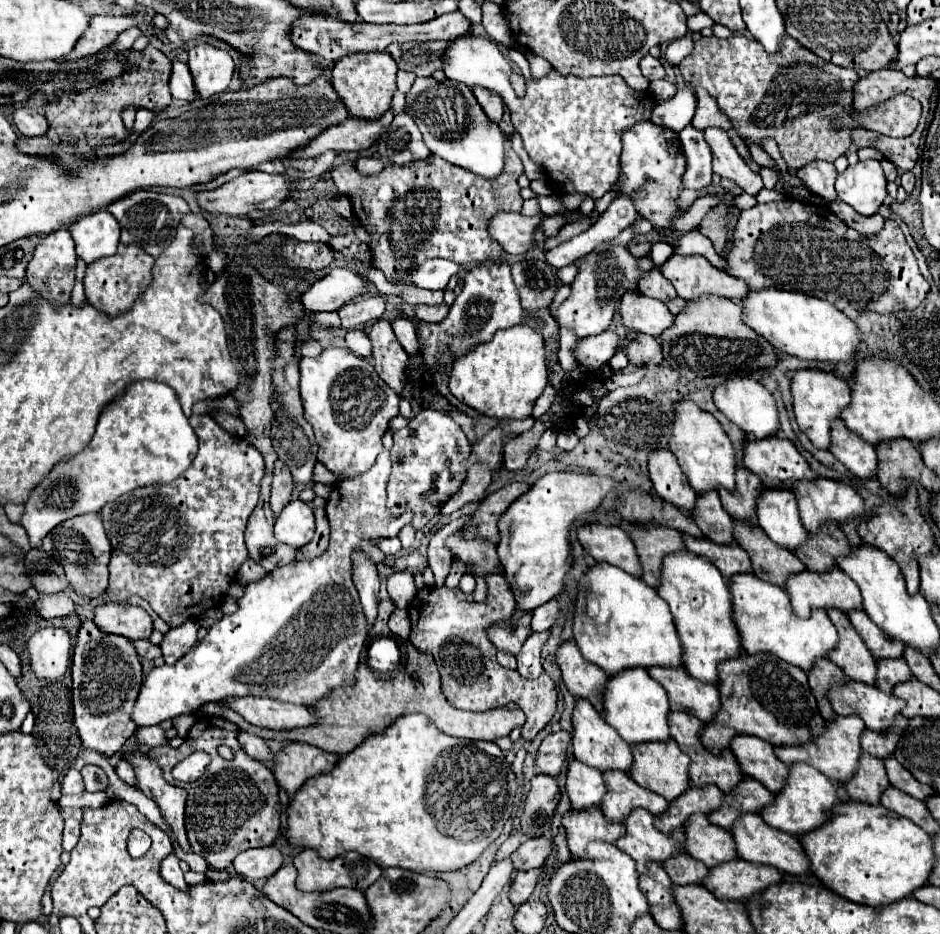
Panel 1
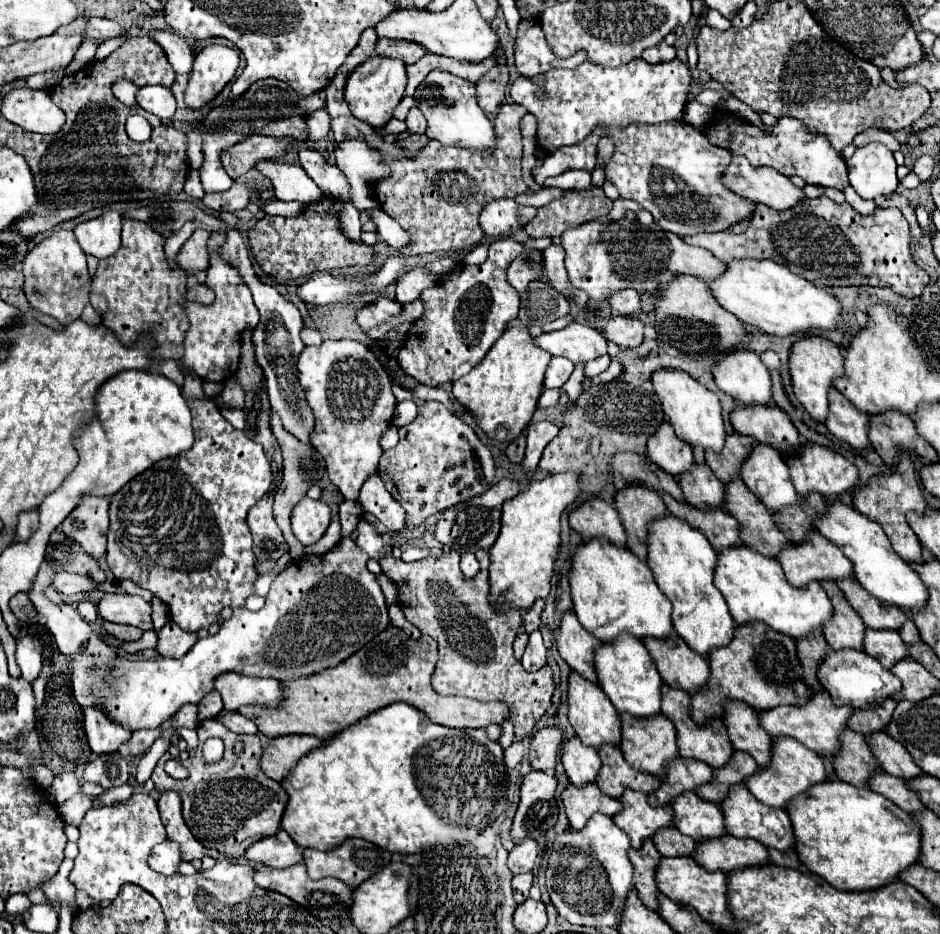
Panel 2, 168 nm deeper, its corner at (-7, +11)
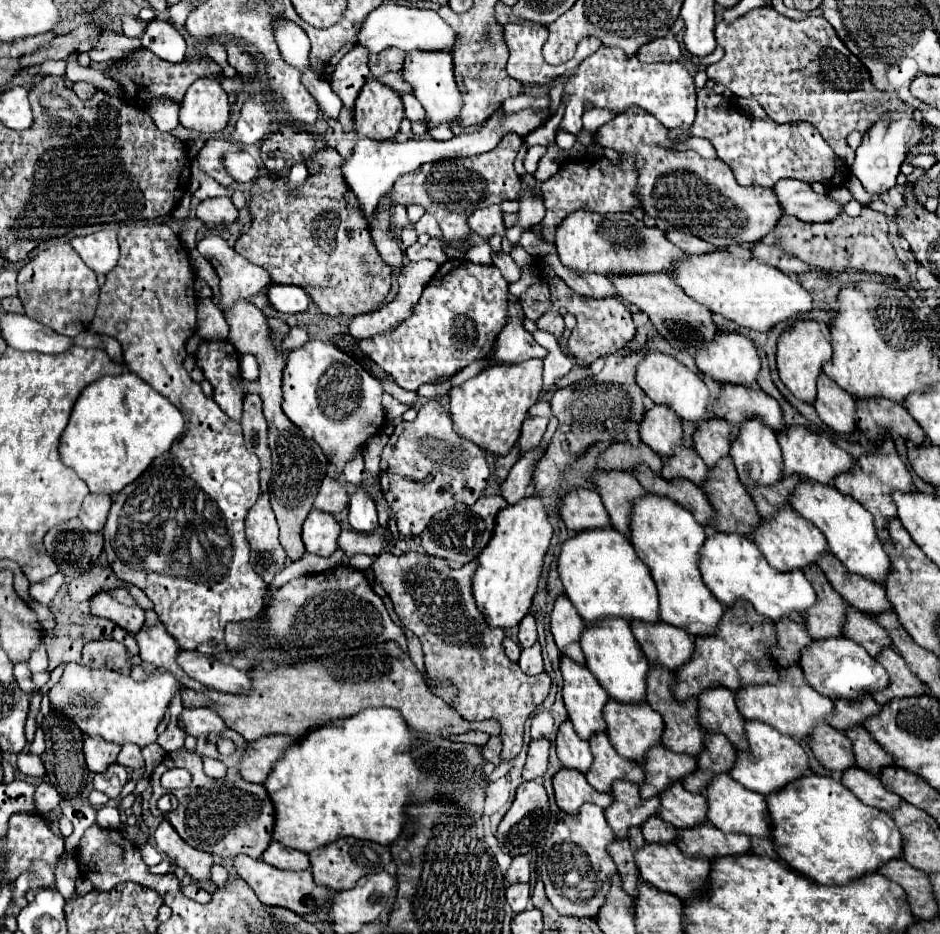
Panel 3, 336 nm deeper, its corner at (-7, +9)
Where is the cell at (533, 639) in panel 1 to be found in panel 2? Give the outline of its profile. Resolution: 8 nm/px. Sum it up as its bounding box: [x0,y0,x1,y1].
[521,631,545,671]

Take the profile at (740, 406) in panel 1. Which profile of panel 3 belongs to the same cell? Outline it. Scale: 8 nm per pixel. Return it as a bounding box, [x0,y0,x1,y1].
[695,333,761,389]

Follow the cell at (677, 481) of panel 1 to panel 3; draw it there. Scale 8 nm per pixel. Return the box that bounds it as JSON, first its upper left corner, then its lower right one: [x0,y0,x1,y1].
[641,405,683,457]

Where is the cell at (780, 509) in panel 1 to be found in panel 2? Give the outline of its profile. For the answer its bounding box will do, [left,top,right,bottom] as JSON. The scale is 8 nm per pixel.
[741,443,799,511]

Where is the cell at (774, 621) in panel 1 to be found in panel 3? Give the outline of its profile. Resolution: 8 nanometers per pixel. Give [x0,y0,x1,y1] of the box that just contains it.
[701,533,817,623]

